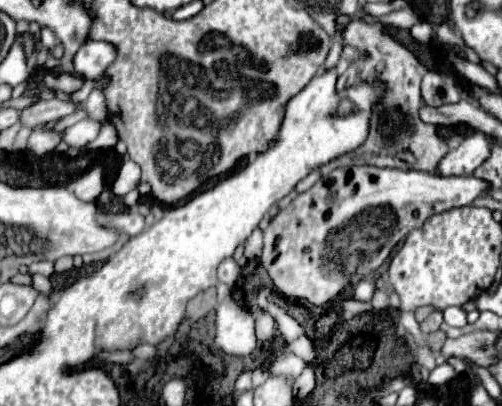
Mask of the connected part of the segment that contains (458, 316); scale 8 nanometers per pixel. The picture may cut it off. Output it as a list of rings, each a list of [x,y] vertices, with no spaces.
[[[452,306],[452,308],[444,310],[444,322],[450,326],[464,326],[466,324],[466,312],[462,310],[462,306]]]

